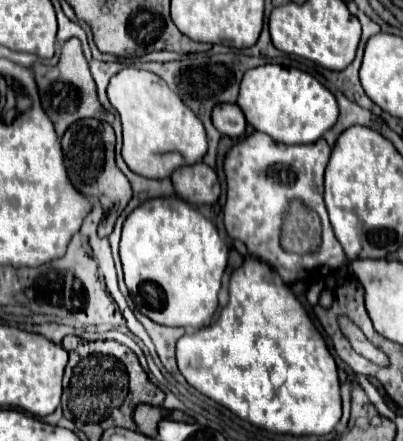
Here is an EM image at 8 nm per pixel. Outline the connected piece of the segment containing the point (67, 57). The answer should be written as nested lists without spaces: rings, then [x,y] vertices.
[[[70,38],[68,42],[64,42],[60,60],[56,66],[48,66],[42,62],[36,62],[34,66],[36,68],[32,68],[32,74],[34,74],[34,80],[38,84],[42,108],[48,114],[48,118],[52,120],[58,136],[62,136],[68,130],[68,126],[74,124],[76,120],[104,116],[104,108],[100,106],[100,102],[96,98],[96,86],[94,86],[94,80],[90,76],[88,62],[82,54],[82,46],[80,46],[78,38]]]

